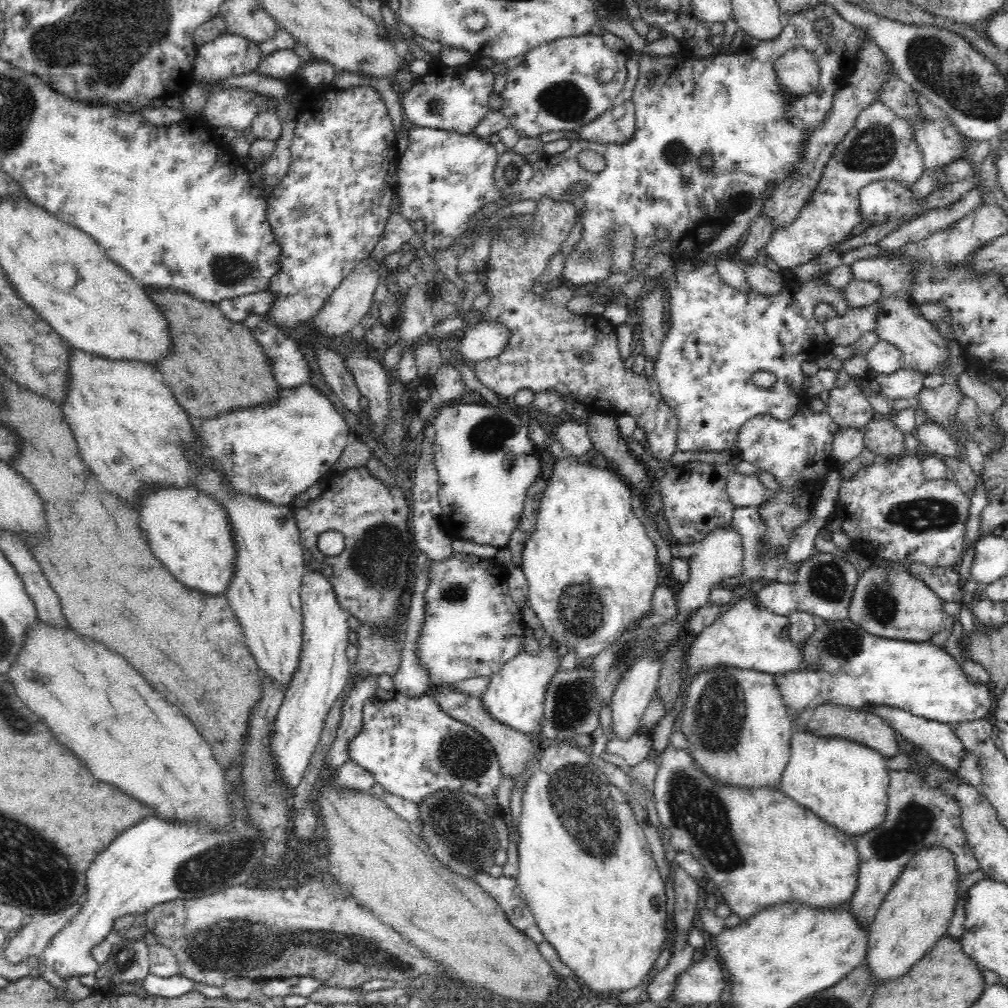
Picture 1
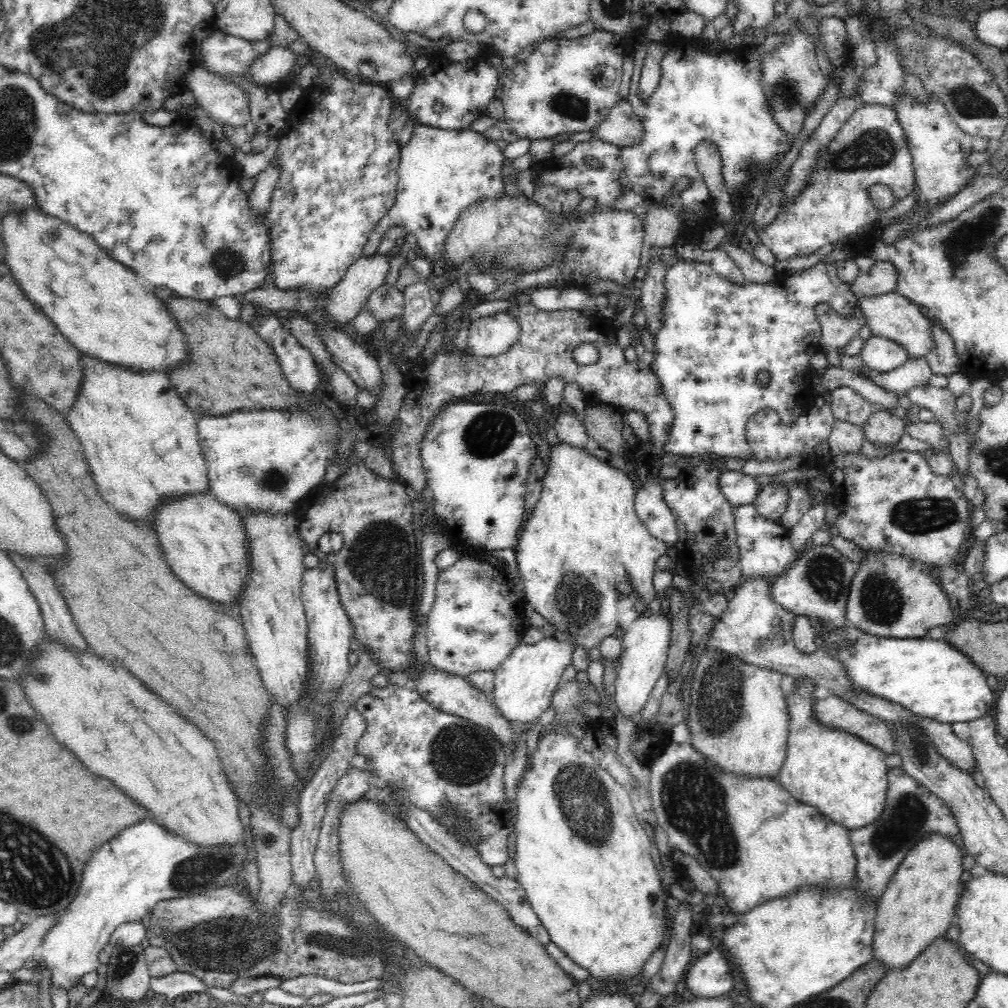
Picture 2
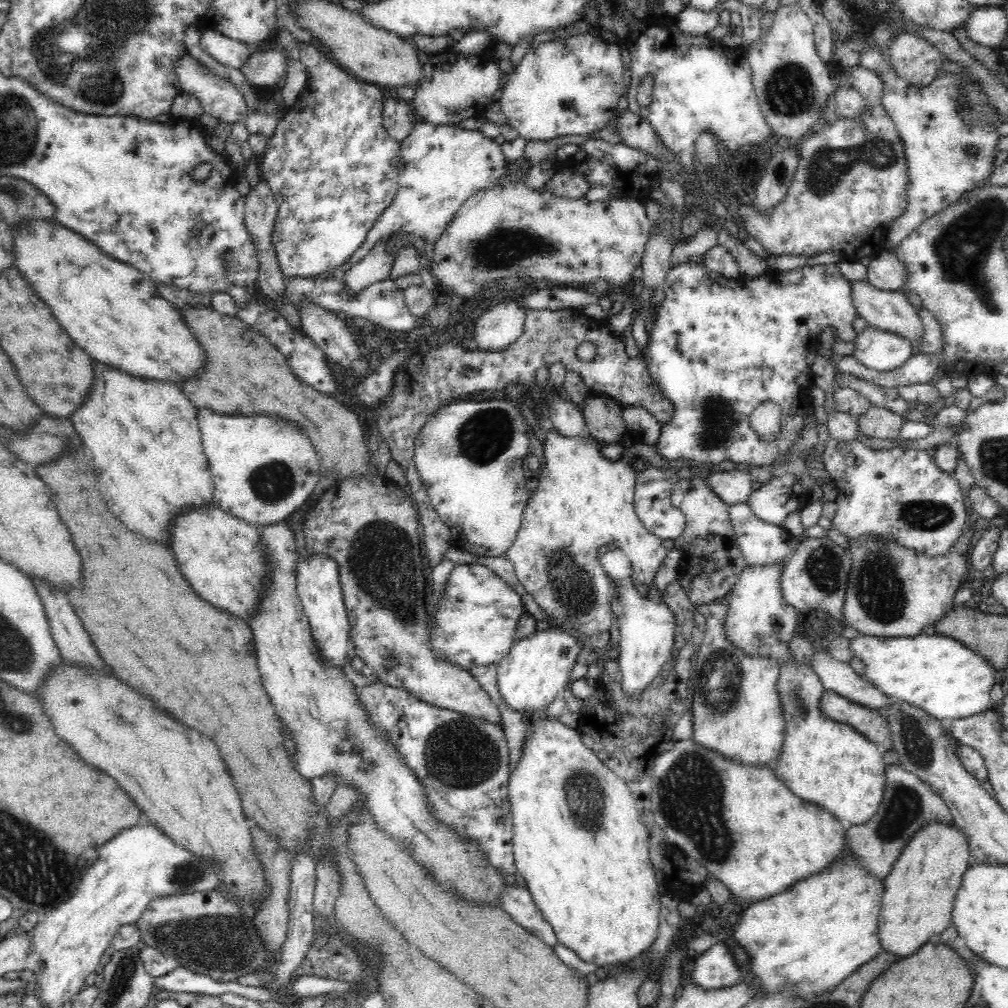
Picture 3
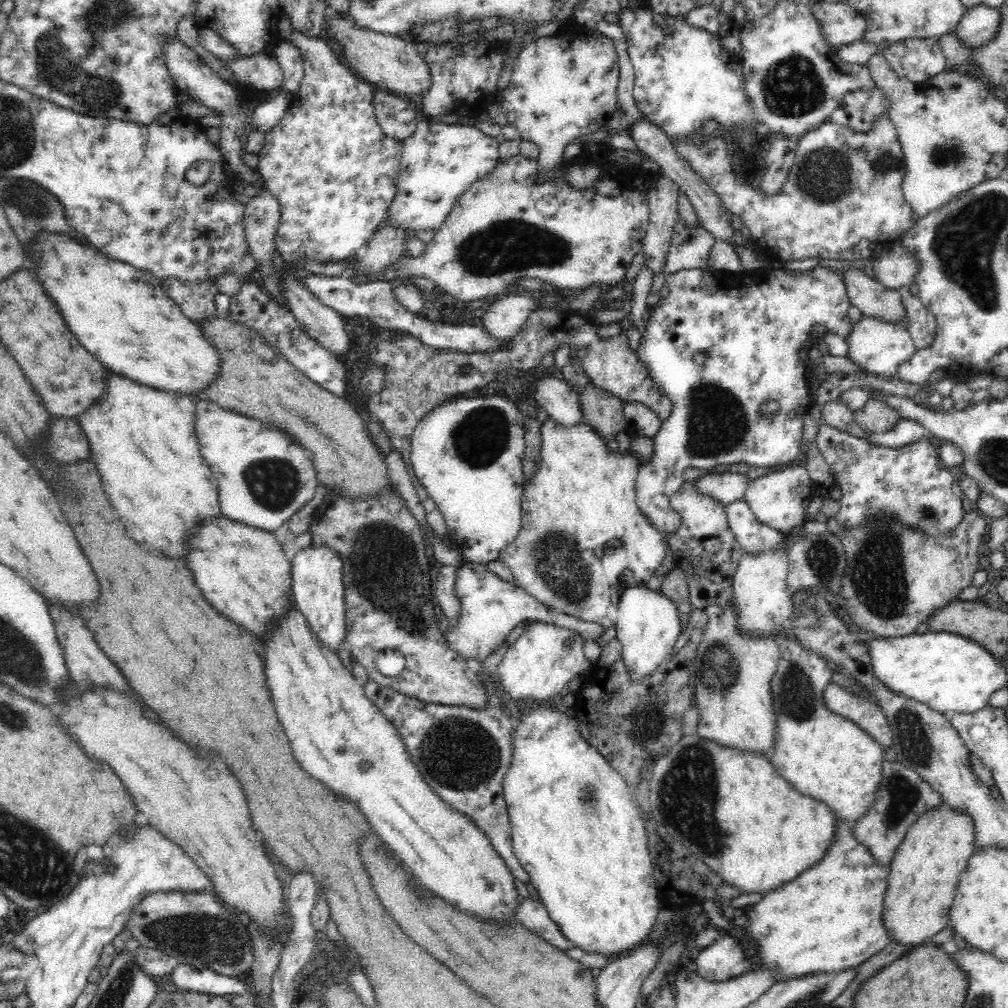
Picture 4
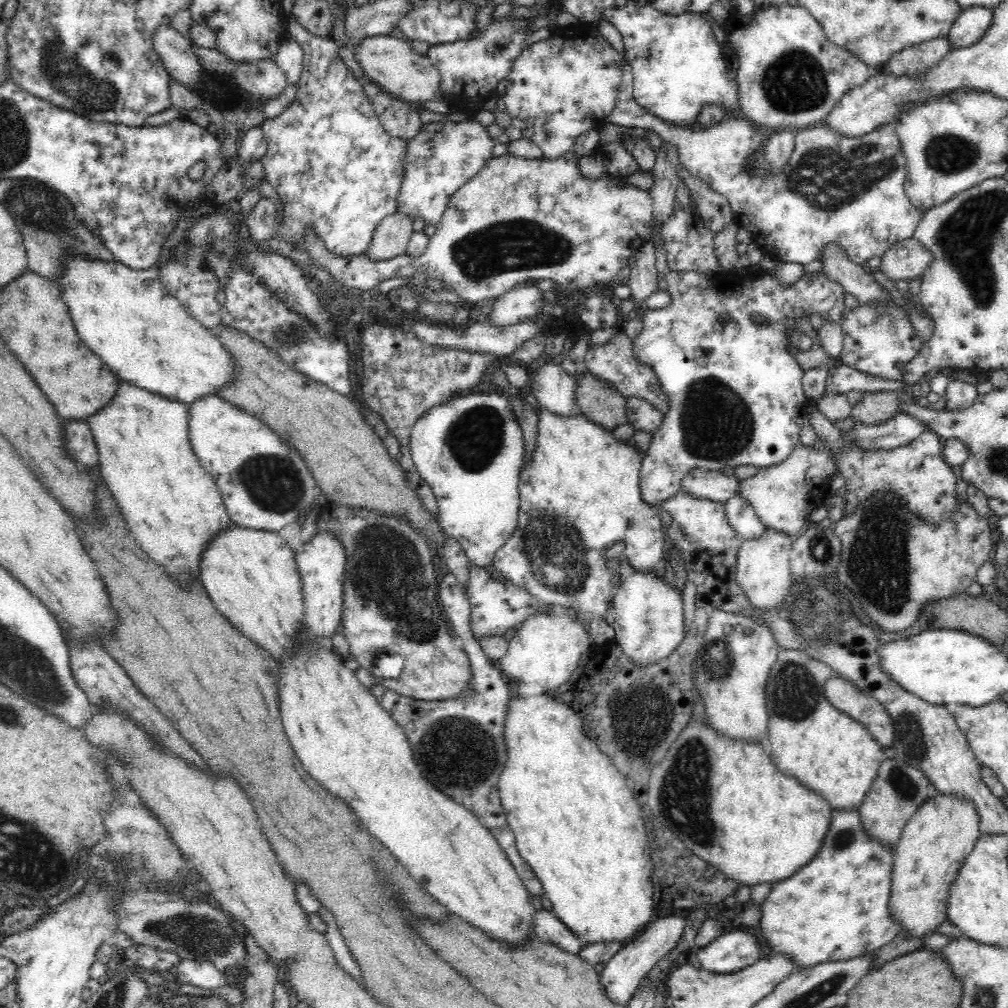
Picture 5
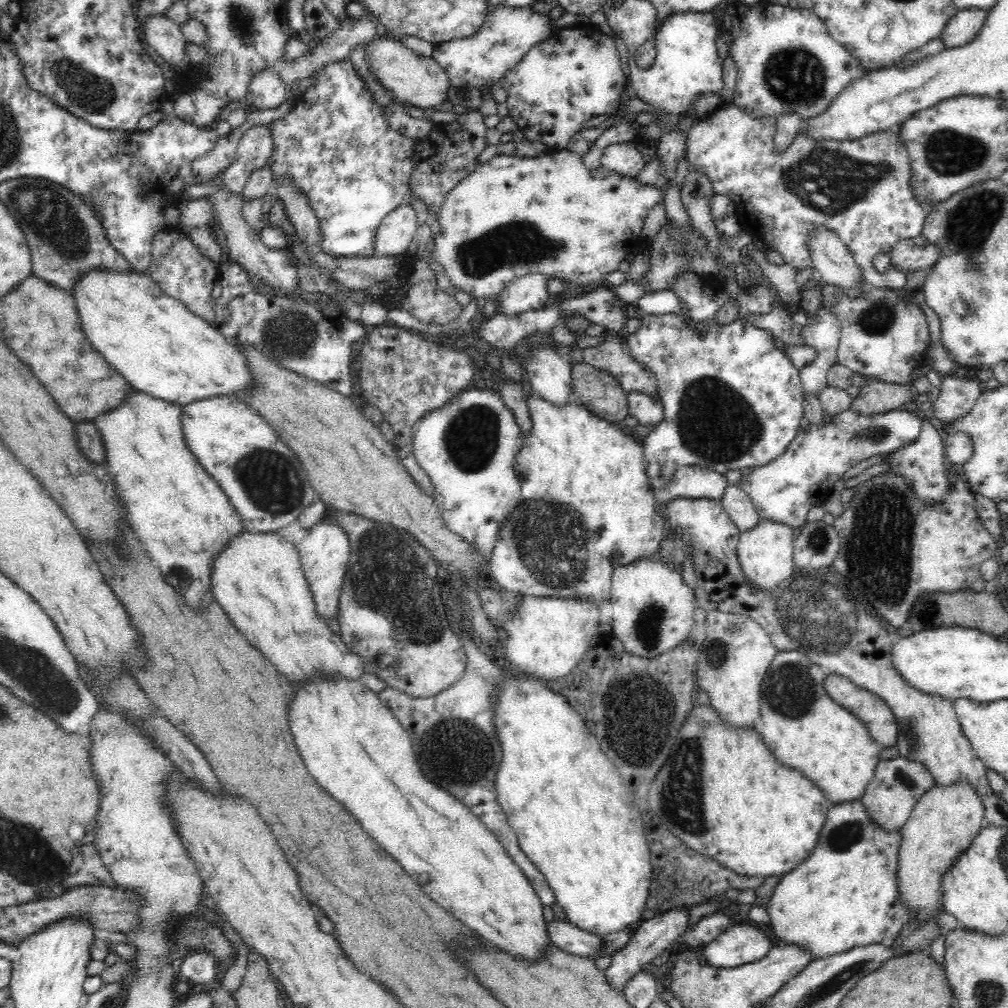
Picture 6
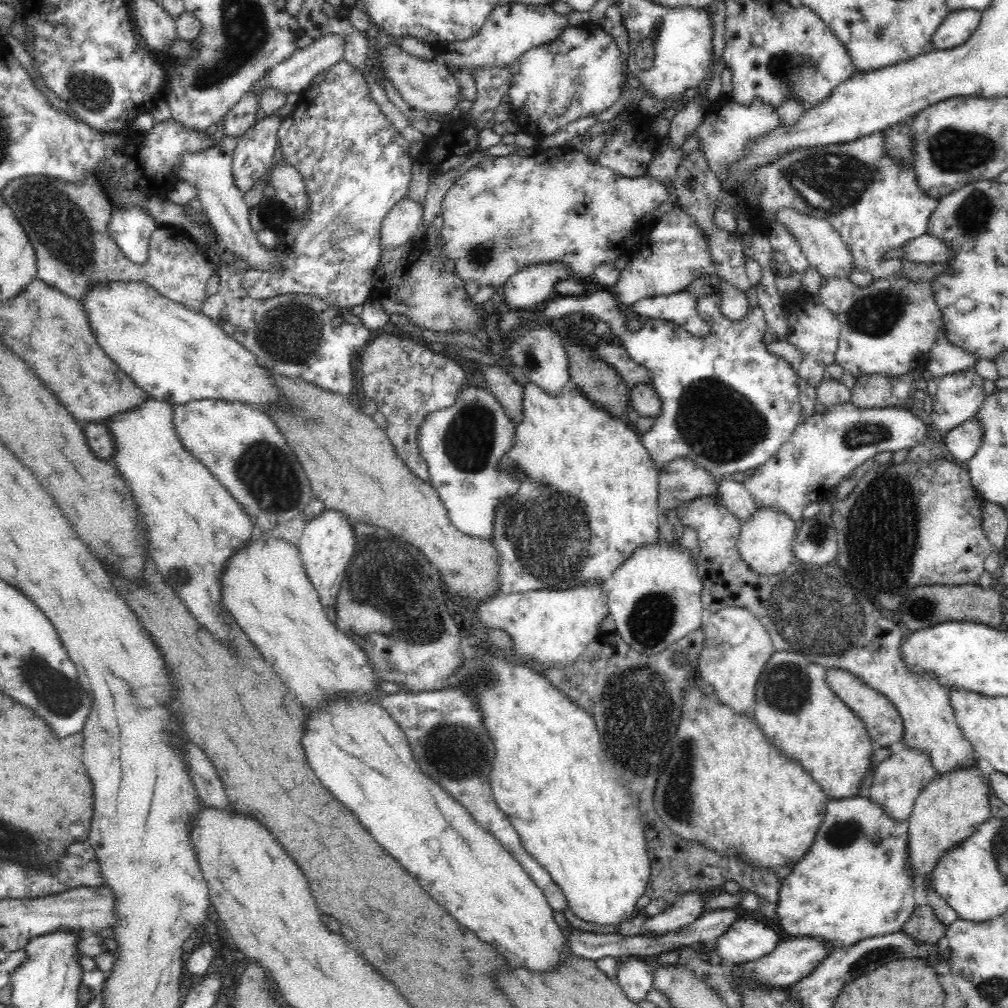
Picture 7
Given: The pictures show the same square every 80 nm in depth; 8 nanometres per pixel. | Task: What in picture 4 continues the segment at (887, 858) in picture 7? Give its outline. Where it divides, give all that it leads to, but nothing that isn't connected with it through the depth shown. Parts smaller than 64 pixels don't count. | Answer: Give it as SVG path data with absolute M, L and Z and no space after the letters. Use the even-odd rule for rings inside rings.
M837 826L834 842L824 859L742 911L747 917L745 935L758 947L760 968L771 970L775 974L775 984L778 984L810 978L810 975L842 974L878 954L889 943L882 923L882 902L888 872L889 866L878 865L870 851L854 839L852 830Z

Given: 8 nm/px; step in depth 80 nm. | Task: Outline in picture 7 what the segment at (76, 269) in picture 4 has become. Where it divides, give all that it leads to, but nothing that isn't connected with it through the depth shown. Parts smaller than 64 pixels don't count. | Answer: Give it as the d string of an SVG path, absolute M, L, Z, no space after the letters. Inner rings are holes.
M114 280L96 282L80 302L86 309L90 331L100 349L112 359L122 372L126 373L136 386L148 397L183 405L195 400L237 400L253 404L260 409L274 406L280 400L280 393L274 385L274 378L268 377L254 354L226 335L209 316L193 311L170 298L166 298L143 280Z

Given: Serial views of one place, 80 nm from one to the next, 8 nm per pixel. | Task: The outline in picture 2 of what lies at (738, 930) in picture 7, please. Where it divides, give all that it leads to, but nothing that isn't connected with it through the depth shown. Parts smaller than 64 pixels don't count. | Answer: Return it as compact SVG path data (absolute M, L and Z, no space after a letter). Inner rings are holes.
M717 949L708 951L689 968L684 982L694 998L720 998L730 993L734 986L730 964Z

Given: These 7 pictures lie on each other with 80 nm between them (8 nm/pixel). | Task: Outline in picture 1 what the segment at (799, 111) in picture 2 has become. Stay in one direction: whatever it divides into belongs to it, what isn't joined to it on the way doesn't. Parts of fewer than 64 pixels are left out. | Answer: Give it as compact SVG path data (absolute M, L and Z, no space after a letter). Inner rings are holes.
M804 48L788 50L774 63L774 73L788 97L802 97L818 87L820 67L811 51Z

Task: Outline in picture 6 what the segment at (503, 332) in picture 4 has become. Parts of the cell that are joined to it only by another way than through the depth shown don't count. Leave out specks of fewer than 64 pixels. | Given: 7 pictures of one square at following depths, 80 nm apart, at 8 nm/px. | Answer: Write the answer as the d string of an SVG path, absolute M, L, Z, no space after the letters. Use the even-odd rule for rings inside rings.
M527 274L515 278L499 296L497 312L508 317L540 310L547 305L546 275Z

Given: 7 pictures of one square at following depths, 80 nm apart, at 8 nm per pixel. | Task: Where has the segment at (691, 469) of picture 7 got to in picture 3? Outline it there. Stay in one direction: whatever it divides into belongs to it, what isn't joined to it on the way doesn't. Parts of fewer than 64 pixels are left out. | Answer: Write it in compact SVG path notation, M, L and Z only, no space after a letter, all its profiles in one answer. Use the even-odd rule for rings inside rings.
M748 470L718 471L710 474L707 479L710 489L728 506L747 503L756 488Z

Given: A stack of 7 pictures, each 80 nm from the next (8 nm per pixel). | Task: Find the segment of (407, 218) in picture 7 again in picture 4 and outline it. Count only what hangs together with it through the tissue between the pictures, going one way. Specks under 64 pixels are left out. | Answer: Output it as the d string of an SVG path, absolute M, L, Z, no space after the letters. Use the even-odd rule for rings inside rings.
M392 225L380 227L373 236L373 240L367 241L354 272L349 276L352 283L360 286L362 283L375 280L386 267L398 261L406 246L404 232L404 229L398 229Z

